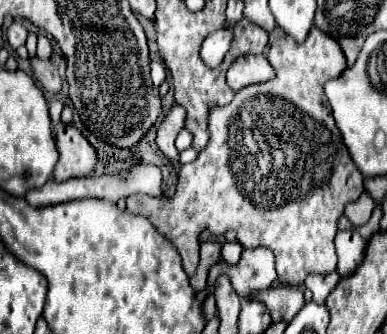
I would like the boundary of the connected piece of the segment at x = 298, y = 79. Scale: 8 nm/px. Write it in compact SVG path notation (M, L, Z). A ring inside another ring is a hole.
M313 27L303 43L295 43L289 35L277 39L269 53L269 63L275 69L275 79L241 89L235 99L209 113L211 139L199 157L181 167L177 193L169 199L169 205L143 205L143 195L127 197L127 211L143 215L155 225L155 229L167 237L183 259L183 269L193 277L199 263L199 235L209 229L213 235L223 235L227 229L237 233L237 241L245 249L267 247L275 253L277 275L285 285L301 287L311 273L333 273L337 267L337 255L333 239L337 233L337 221L343 215L347 203L357 201L363 189L363 175L351 161L351 155L335 125L331 107L323 93L323 85L335 79L345 69L345 55L337 41ZM243 127L253 131L259 145L257 155L241 155Z

